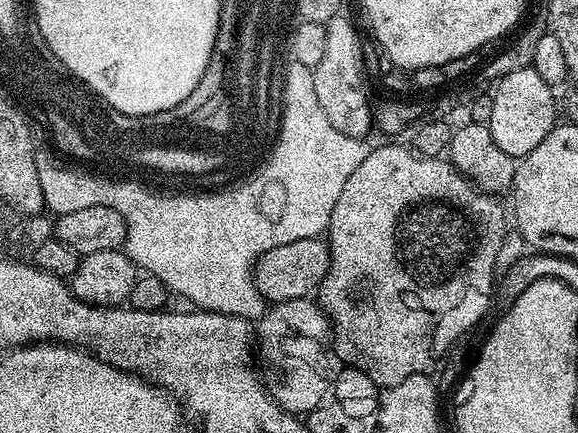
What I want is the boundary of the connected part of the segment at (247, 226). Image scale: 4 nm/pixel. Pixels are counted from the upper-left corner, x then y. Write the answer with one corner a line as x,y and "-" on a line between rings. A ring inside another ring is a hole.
293,61
287,65
284,70
284,119
278,122
278,133
266,161
252,174
257,173
249,182
241,181
215,192
196,192
200,194
155,194
138,182
132,186
138,194
134,204
118,211
122,212
125,224
130,224
122,247
130,261
144,274
158,276
173,295
189,298
192,301
189,303
197,310
259,320
264,315
266,301
256,287
254,267
264,254
278,245
321,237
327,231
334,204
338,204
342,184
350,180
350,172
354,172
368,155
370,146
364,138
346,136
346,132
338,132
338,128
326,120
326,112
322,112
322,104
318,104
314,92
313,67

